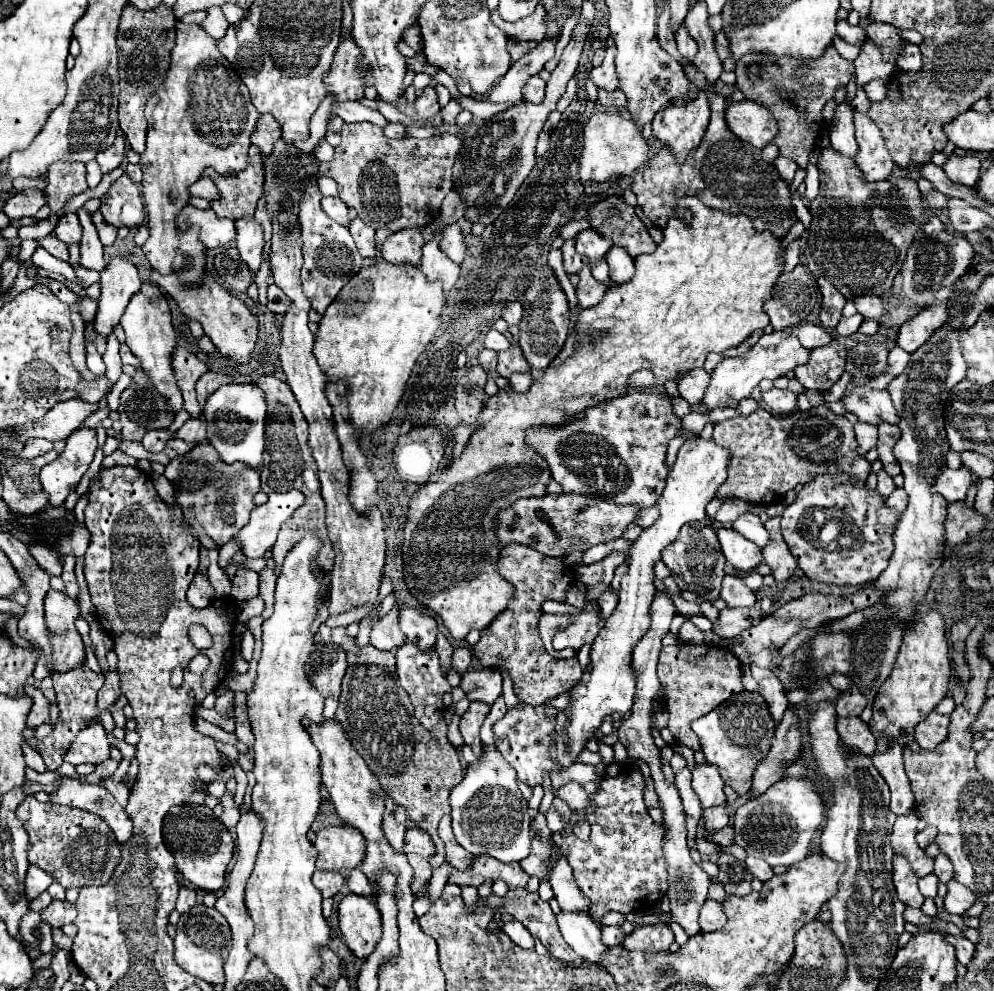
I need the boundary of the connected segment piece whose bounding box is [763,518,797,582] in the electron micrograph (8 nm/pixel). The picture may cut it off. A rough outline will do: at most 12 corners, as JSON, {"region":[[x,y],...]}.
{"region":[[769,518],[765,528],[771,540],[763,558],[777,582],[791,578],[797,560],[791,556],[779,518]]}

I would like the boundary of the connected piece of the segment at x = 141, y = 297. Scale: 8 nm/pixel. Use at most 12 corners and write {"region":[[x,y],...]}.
{"region":[[143,280],[121,316],[125,344],[169,410],[181,410],[169,300]]}

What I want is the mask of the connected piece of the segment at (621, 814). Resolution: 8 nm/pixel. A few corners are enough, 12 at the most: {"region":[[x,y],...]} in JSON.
{"region":[[637,768],[605,776],[553,836],[599,922],[669,888]]}

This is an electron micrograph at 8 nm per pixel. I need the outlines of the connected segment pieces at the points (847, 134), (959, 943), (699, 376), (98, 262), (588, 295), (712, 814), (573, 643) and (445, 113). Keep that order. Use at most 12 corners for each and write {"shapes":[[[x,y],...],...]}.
{"shapes":[[[849,102],[835,108],[831,146],[857,156],[853,108]],[[949,936],[945,940],[955,948],[961,964],[967,964],[975,952],[975,944],[963,936]],[[693,368],[679,380],[681,398],[701,402],[711,376]],[[81,208],[77,212],[81,238],[81,266],[105,270],[103,244],[91,216]],[[591,268],[579,272],[579,306],[601,302],[609,282],[597,282]],[[727,806],[705,810],[707,830],[729,824]],[[585,602],[567,630],[555,634],[553,646],[579,650],[601,628],[599,604]],[[451,100],[441,108],[443,124],[455,124],[455,116],[461,112],[461,104]]]}

